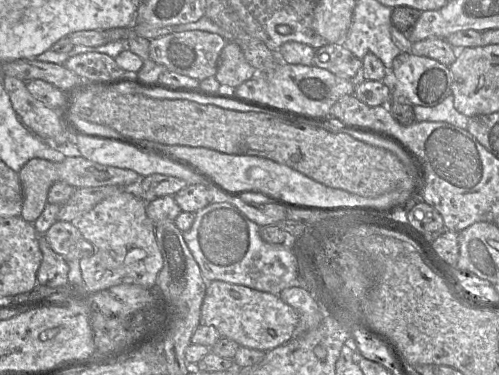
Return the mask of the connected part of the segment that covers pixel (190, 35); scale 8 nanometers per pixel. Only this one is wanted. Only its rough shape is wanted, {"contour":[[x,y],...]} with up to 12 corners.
{"contour":[[201,30],[150,41],[150,59],[198,81],[227,41]]}

